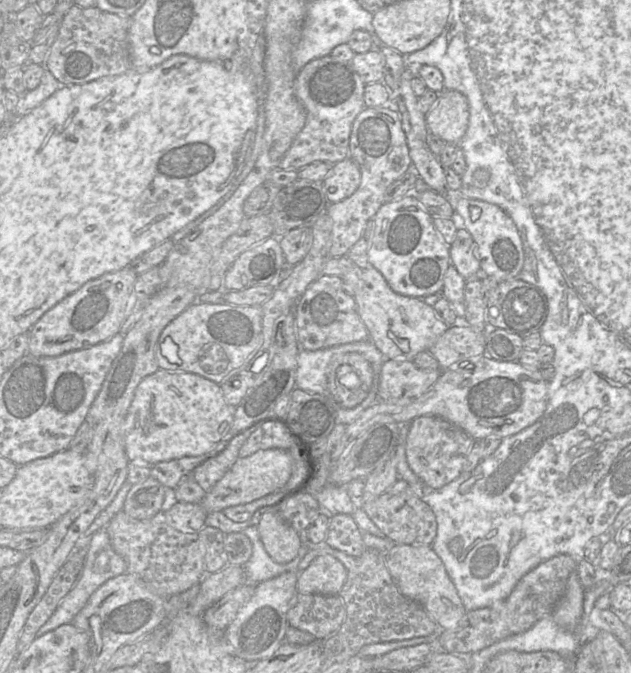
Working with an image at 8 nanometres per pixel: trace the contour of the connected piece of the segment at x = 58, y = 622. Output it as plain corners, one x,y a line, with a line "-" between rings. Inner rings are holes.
102,528
93,534
91,542
89,544
87,555
84,560
83,569
79,575
73,588
63,598
60,604
57,606
55,612
42,625
36,633
36,638
44,635
45,633
56,629
57,627
71,623
73,618
78,612
86,605
91,595
107,580
123,574
127,571
127,565
125,560
117,554
110,542
110,538
106,528

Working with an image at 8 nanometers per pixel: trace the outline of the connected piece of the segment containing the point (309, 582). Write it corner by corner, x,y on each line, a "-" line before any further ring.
329,554
317,556
297,578
297,591
304,594
338,595
348,571

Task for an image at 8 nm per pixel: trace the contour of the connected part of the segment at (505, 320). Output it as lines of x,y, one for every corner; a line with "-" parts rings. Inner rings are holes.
483,277
483,294
486,304
486,324
505,329
522,338
540,332
547,316
547,300
537,286
519,278
496,280

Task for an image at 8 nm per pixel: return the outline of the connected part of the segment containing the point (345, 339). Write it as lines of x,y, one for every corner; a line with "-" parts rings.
320,275
312,282
296,305
296,334
300,349
319,350
369,339
353,296
343,290
341,277

